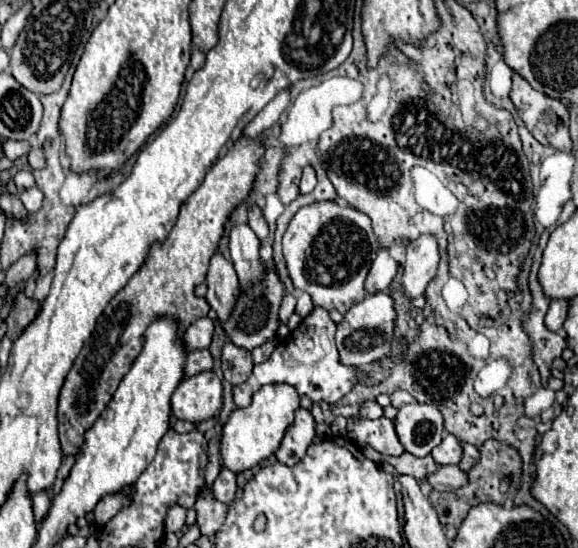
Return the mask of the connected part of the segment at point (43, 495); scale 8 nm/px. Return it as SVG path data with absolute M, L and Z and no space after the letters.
M41 490L33 496L33 510L35 510L35 518L39 524L39 518L43 518L43 514L47 514L47 506L51 504L51 496L47 490Z

